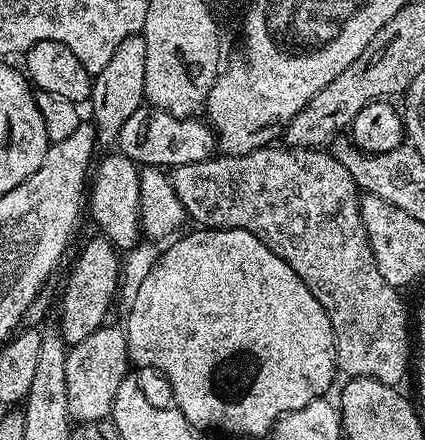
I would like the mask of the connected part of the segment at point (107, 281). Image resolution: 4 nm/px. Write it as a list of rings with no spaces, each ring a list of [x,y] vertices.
[[[95,238],[85,245],[76,264],[73,265],[72,276],[69,277],[64,291],[62,287],[62,298],[58,303],[58,307],[61,307],[58,330],[64,336],[64,342],[69,345],[86,341],[90,333],[105,326],[107,319],[104,318],[112,307],[112,298],[115,297],[116,286],[120,283],[121,252],[108,239]]]

